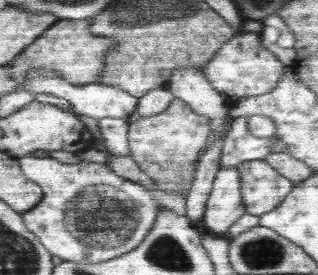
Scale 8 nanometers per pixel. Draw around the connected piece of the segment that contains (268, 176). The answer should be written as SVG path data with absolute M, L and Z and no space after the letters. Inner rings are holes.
M262 159L242 162L236 170L240 173L245 212L257 217L274 210L294 185Z

